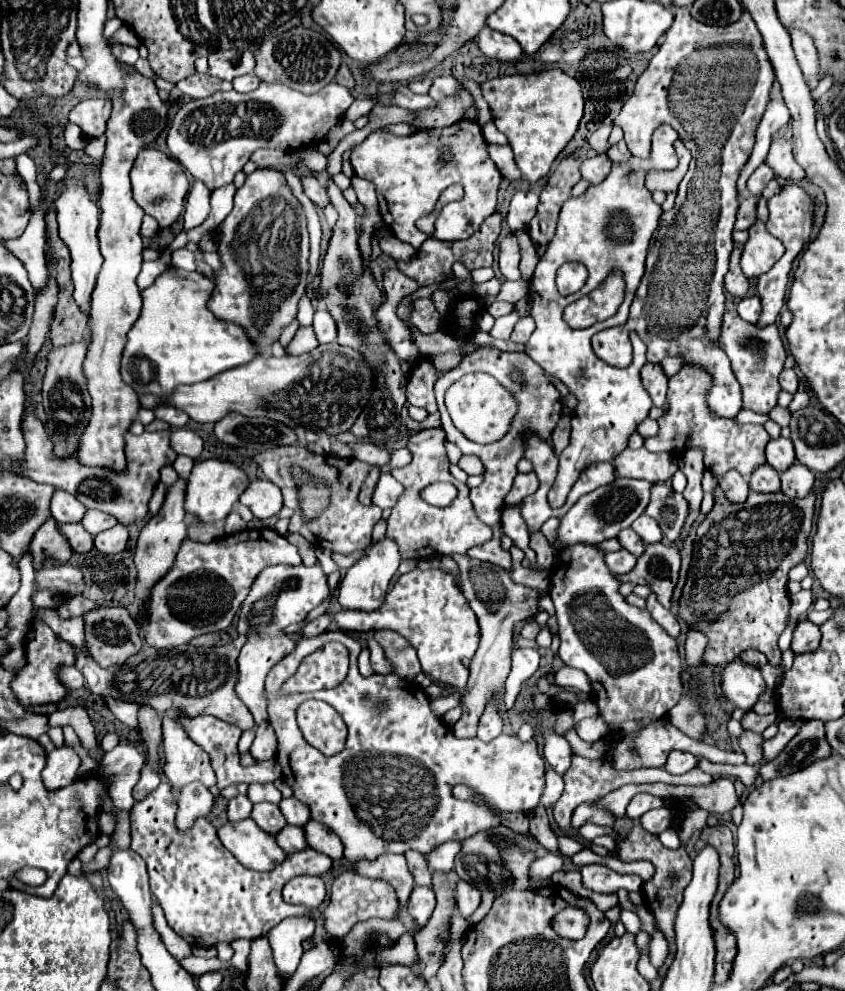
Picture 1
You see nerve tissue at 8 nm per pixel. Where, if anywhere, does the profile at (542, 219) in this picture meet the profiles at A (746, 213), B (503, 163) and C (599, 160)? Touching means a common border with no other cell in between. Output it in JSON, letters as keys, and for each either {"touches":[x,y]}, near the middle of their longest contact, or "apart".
{"A":"apart","B":"apart","C":{"touches":[580,170]}}

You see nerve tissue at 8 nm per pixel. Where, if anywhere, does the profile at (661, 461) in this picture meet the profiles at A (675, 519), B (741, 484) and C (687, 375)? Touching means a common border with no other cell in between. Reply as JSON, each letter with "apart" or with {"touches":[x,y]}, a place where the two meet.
{"A":{"touches":[660,481]},"B":"apart","C":{"touches":[660,451]}}

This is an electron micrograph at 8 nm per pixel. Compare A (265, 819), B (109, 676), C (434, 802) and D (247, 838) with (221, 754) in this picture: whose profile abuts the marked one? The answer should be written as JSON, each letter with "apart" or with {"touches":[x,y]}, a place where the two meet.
{"A":"apart","B":{"touches":[216,717]},"C":{"touches":[280,767]},"D":"apart"}

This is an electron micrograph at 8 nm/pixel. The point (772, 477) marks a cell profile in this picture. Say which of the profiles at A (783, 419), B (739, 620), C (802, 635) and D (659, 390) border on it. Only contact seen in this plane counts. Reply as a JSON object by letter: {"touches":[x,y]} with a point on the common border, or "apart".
{"A":"apart","B":{"touches":[764,493]},"C":"apart","D":"apart"}

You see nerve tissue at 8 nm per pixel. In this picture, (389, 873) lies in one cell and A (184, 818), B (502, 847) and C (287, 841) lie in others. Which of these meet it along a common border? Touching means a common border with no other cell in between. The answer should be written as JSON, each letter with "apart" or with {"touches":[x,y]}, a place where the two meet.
{"A":"apart","B":"apart","C":"apart"}

